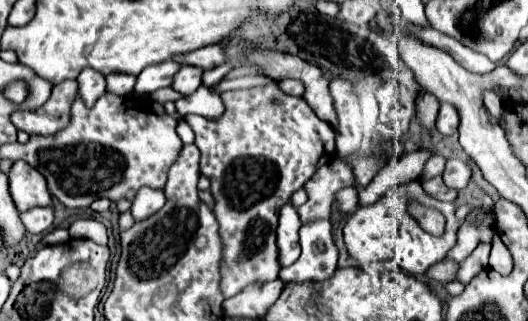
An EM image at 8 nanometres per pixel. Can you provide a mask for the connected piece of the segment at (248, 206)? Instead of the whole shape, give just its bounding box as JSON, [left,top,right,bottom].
[184,84,334,298]

